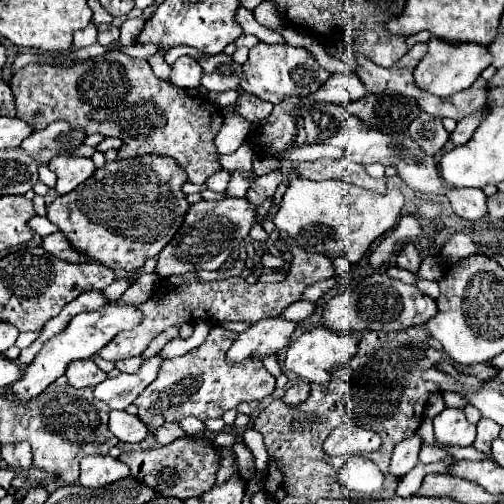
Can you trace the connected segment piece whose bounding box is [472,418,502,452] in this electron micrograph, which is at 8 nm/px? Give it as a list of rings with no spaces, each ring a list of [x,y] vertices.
[[[480,418],[478,422],[478,436],[474,440],[474,448],[480,450],[480,452],[488,452],[490,450],[490,444],[494,438],[498,438],[500,434],[500,426],[494,422],[494,420],[486,420],[486,418]]]

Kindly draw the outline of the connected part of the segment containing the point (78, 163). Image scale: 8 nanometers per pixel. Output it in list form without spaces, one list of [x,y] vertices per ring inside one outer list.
[[[56,154],[48,168],[58,176],[58,182],[54,186],[54,190],[58,194],[66,194],[72,192],[78,184],[82,184],[84,180],[88,180],[92,176],[92,172],[96,170],[90,158],[78,158],[78,156],[64,156],[64,154]]]

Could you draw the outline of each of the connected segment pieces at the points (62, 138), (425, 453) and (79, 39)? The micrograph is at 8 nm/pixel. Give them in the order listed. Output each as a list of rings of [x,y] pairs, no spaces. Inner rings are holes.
[[[52,122],[48,128],[30,134],[30,138],[26,138],[26,142],[22,142],[20,148],[28,154],[38,154],[40,150],[60,152],[78,148],[84,136],[84,130],[74,130],[68,122]]]
[[[424,444],[422,446],[422,450],[420,450],[420,462],[422,464],[430,464],[430,462],[440,462],[440,460],[446,460],[446,458],[450,458],[450,454],[442,448],[442,446],[438,446],[438,444]]]
[[[92,22],[74,34],[72,48],[82,48],[82,46],[90,46],[90,44],[96,44],[96,26]]]

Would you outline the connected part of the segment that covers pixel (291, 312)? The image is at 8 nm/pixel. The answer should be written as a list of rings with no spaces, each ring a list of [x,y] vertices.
[[[298,300],[294,304],[290,304],[280,316],[290,320],[290,322],[300,322],[304,318],[308,318],[310,314],[314,312],[314,302],[304,302],[304,300]]]

